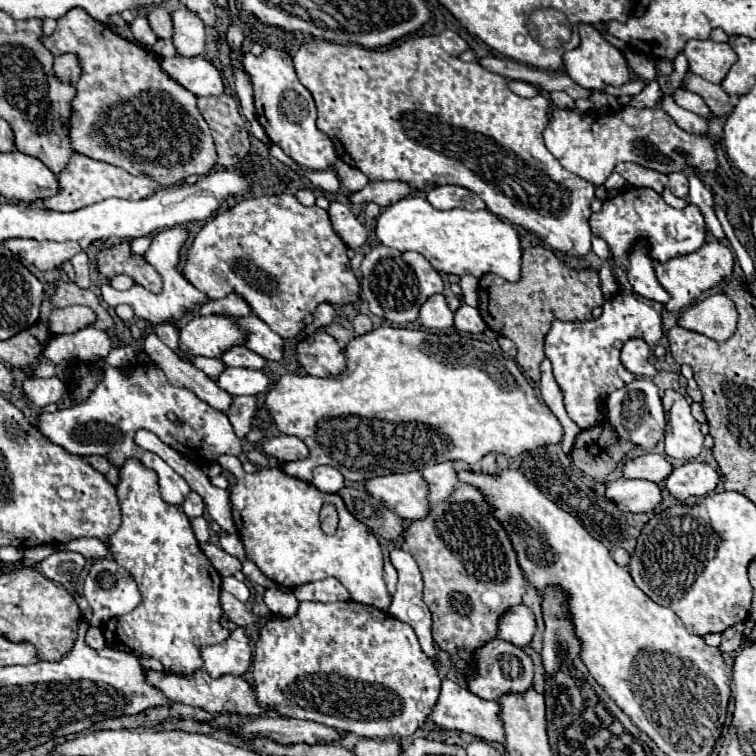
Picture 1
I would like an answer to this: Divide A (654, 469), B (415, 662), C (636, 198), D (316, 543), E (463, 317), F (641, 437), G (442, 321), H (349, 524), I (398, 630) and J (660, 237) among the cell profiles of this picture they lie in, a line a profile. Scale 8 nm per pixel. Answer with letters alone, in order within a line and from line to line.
A
B I
C J
D H
E
F
G

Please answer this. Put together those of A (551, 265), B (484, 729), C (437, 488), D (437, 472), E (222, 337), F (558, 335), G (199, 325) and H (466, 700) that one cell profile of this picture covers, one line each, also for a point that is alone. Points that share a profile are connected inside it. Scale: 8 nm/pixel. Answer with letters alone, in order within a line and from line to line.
A
B H
C D
E G
F

